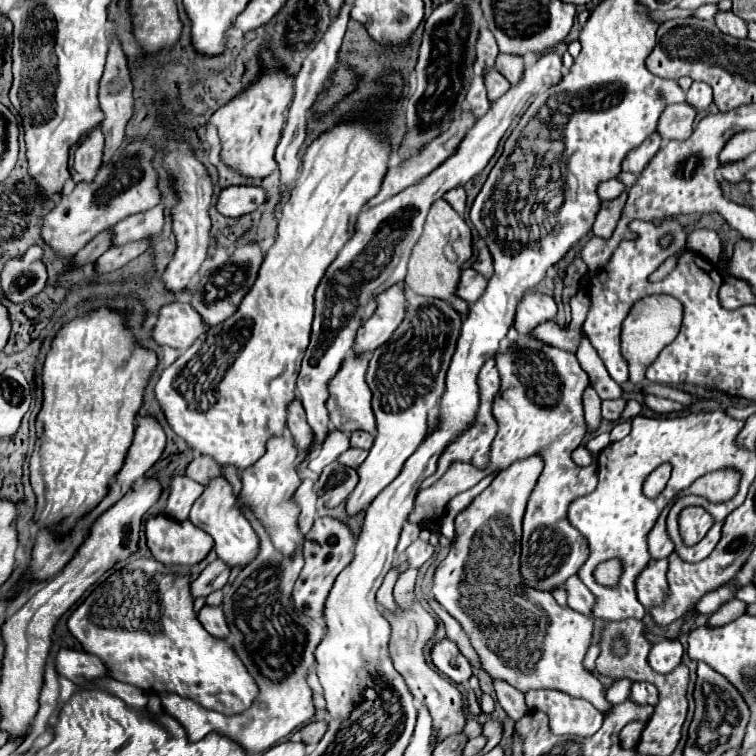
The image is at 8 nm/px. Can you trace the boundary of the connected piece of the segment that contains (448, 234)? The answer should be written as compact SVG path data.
M440 198L438 202L432 204L426 224L424 224L424 232L412 250L412 256L408 262L406 286L410 290L414 290L416 294L428 294L434 298L448 300L454 306L454 310L458 310L458 314L464 316L468 312L468 304L464 300L456 298L454 290L458 284L460 266L470 256L472 256L472 234L470 234L468 224L444 198Z

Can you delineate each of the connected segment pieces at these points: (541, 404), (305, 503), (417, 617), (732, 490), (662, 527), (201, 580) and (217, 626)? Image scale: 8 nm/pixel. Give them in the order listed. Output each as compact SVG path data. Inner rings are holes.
M530 334L522 336L520 346L512 346L508 352L496 354L496 366L502 376L502 390L498 392L498 398L494 398L492 408L498 422L498 434L490 446L488 466L478 468L466 462L452 462L450 470L446 470L438 482L418 492L408 520L418 524L434 522L442 518L448 502L456 494L476 486L496 468L508 468L514 460L526 458L534 452L542 454L544 470L532 490L526 508L526 522L522 524L520 574L526 586L550 592L574 576L590 554L586 538L582 538L582 534L566 520L568 504L574 498L590 494L598 482L596 466L580 468L574 466L570 458L572 450L582 444L586 434L582 392L588 386L588 374L582 370L574 354L558 350L556 346L546 346L546 342L538 342L538 338Z
M306 478L300 484L300 488L294 494L294 500L300 506L300 520L298 520L300 530L302 530L302 534L306 534L316 518L316 490L314 490L314 482L310 478Z
M416 602L412 612L404 612L398 610L396 614L384 612L384 616L388 618L388 622L392 624L392 636L390 636L390 656L394 662L394 668L404 676L408 690L412 692L412 696L418 702L424 702L430 710L432 716L432 726L440 730L440 740L444 740L450 734L458 734L464 730L466 724L466 714L464 714L464 698L460 694L460 690L442 674L438 674L436 670L432 670L426 664L424 658L424 644L432 638L434 630L436 630L436 622L434 618Z
M718 470L706 474L704 478L698 478L686 492L704 496L714 502L726 502L736 494L736 490L738 490L738 476L734 476L732 470Z
M674 501L669 502L662 510L662 514L658 516L658 522L654 524L654 530L648 536L648 546L650 546L652 558L666 558L674 550L674 544L666 534L666 516L668 516L668 510L671 509L673 503Z
M214 560L210 562L202 574L192 582L192 596L198 598L198 596L208 596L212 590L218 590L226 584L230 576L230 568L222 562L222 560Z
M202 606L202 610L198 612L198 620L202 622L202 626L212 634L212 636L218 636L218 638L226 638L228 636L228 624L226 624L226 618L224 618L224 612L220 606Z

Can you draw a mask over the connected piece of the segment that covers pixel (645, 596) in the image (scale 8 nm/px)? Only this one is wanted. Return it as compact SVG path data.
M650 560L646 564L646 570L642 570L642 574L636 578L638 600L646 608L660 604L662 598L666 596L666 570L668 570L666 560Z

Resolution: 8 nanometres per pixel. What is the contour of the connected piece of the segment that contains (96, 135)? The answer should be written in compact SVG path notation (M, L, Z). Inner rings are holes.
M100 126L70 148L68 170L74 182L82 180L90 182L96 176L96 170L102 160L102 150L104 150L104 134Z

